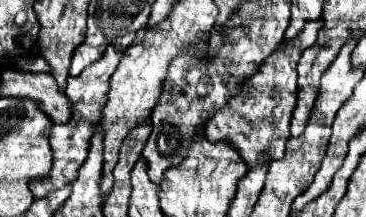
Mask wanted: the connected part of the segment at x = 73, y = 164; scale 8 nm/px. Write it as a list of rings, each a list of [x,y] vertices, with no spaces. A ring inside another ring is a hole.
[[[127,34],[121,38],[115,38],[115,42],[111,42],[111,46],[107,46],[103,58],[91,66],[87,66],[77,78],[69,78],[67,80],[67,88],[65,94],[71,102],[71,120],[65,124],[53,124],[51,130],[51,150],[53,150],[53,164],[47,176],[43,178],[35,178],[31,180],[31,192],[35,198],[43,198],[47,196],[51,190],[59,190],[65,184],[75,182],[75,174],[79,170],[79,166],[85,162],[87,158],[87,150],[89,150],[89,140],[93,136],[93,124],[99,122],[99,112],[103,108],[107,90],[109,90],[109,78],[115,72],[115,66],[119,66],[119,58],[123,58],[125,50],[131,46],[135,34]]]

